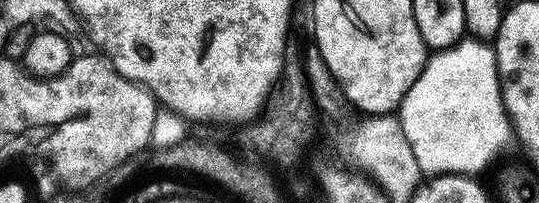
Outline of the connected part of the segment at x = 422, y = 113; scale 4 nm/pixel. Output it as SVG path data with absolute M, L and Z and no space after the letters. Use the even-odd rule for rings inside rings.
M464 37L444 51L435 51L399 104L397 114L409 145L413 145L413 157L427 177L478 176L478 171L485 170L513 139L511 120L503 108L495 48L474 37Z

